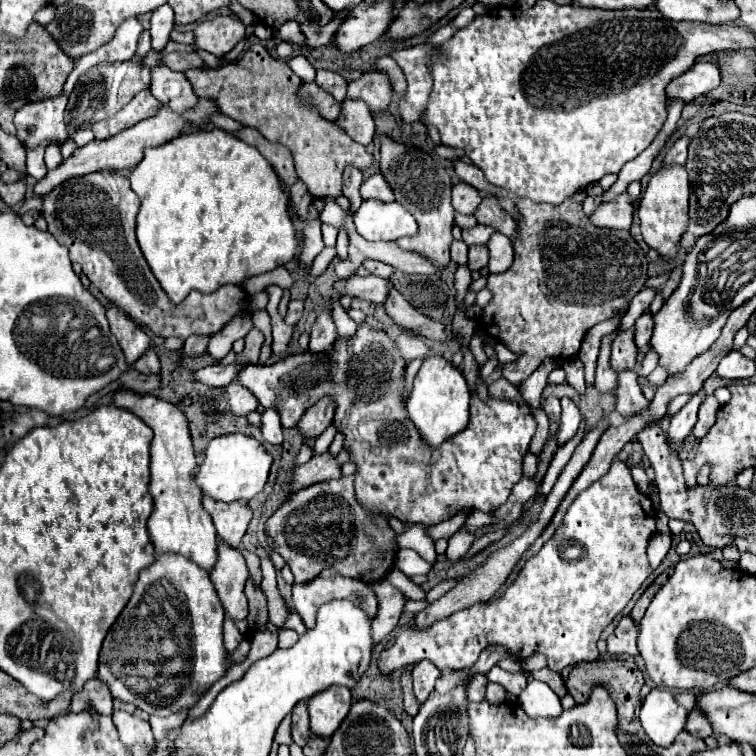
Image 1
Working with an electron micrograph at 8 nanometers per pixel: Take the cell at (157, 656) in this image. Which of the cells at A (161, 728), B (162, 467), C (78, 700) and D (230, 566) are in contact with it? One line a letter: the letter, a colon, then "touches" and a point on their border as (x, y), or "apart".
A: touches (170, 713)
B: touches (186, 557)
C: touches (105, 685)
D: touches (217, 593)

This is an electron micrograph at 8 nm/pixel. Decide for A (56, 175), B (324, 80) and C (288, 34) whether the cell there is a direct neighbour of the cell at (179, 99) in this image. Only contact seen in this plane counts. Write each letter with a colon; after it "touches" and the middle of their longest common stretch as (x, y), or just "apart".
A: touches (179, 112)
B: apart
C: apart

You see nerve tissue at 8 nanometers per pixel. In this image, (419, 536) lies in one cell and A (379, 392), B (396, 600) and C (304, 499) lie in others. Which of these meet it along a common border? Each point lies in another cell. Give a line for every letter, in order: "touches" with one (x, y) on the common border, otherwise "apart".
A: touches (418, 523)
B: apart
C: touches (396, 541)

